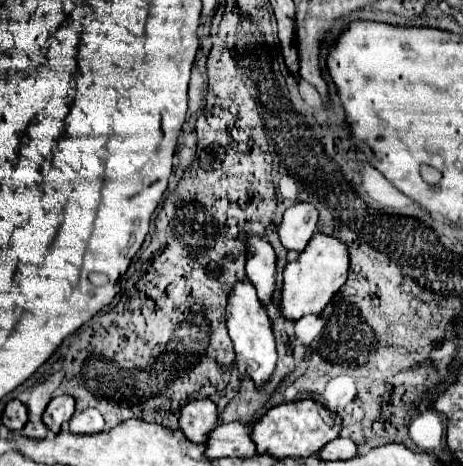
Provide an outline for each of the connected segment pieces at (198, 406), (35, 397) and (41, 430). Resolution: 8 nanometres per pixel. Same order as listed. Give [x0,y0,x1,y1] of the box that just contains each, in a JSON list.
[[180,400,218,444],[28,372,64,418],[22,422,48,438]]

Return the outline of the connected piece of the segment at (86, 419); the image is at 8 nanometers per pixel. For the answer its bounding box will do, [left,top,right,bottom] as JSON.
[70,410,104,434]

